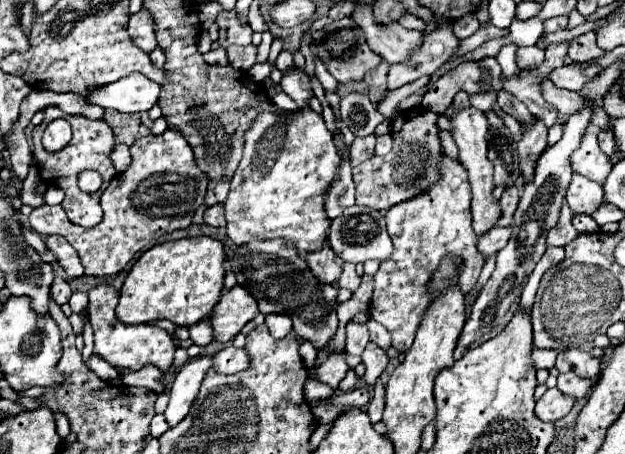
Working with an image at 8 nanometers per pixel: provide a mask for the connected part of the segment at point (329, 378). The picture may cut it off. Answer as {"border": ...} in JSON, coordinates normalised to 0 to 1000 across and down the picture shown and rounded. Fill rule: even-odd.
{"border":[[[530,780],[517,802],[510,802],[504,811],[504,837],[530,850],[533,859],[539,855],[539,846],[552,833],[558,806],[552,802],[549,780]]]}

